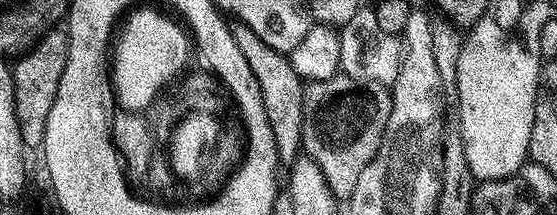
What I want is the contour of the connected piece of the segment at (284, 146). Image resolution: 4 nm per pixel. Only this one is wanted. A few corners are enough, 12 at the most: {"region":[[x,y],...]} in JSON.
{"region":[[243,21],[231,25],[283,163],[303,143],[303,78]]}

